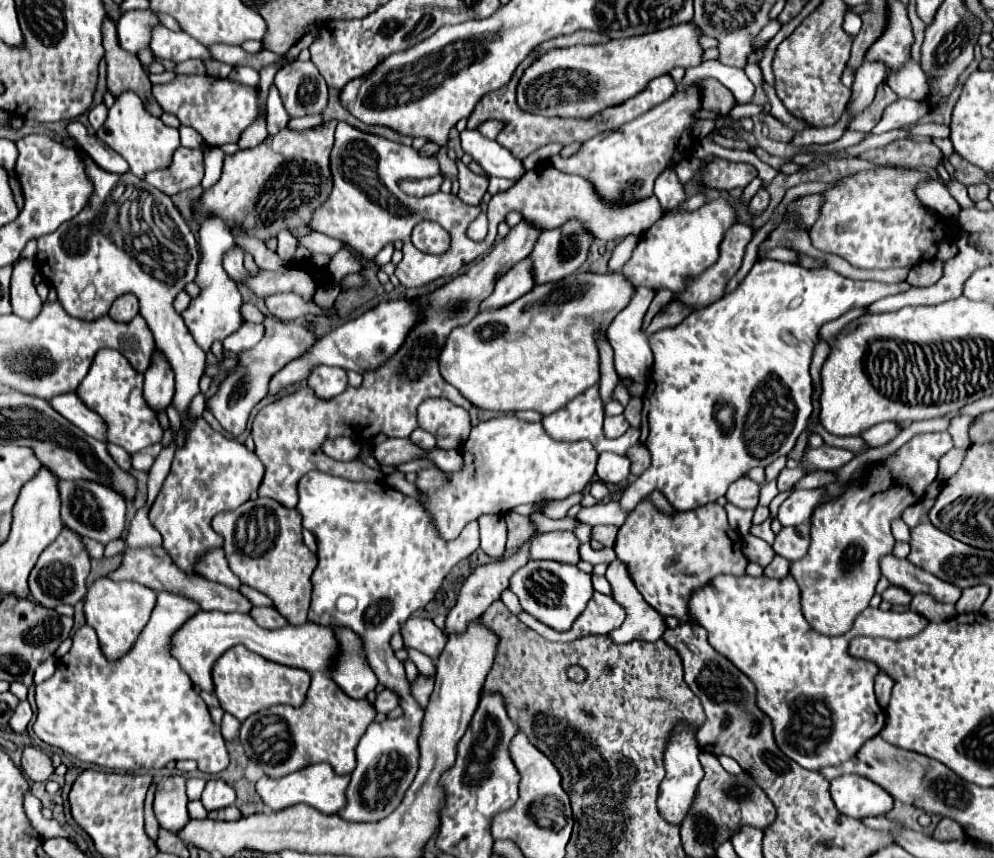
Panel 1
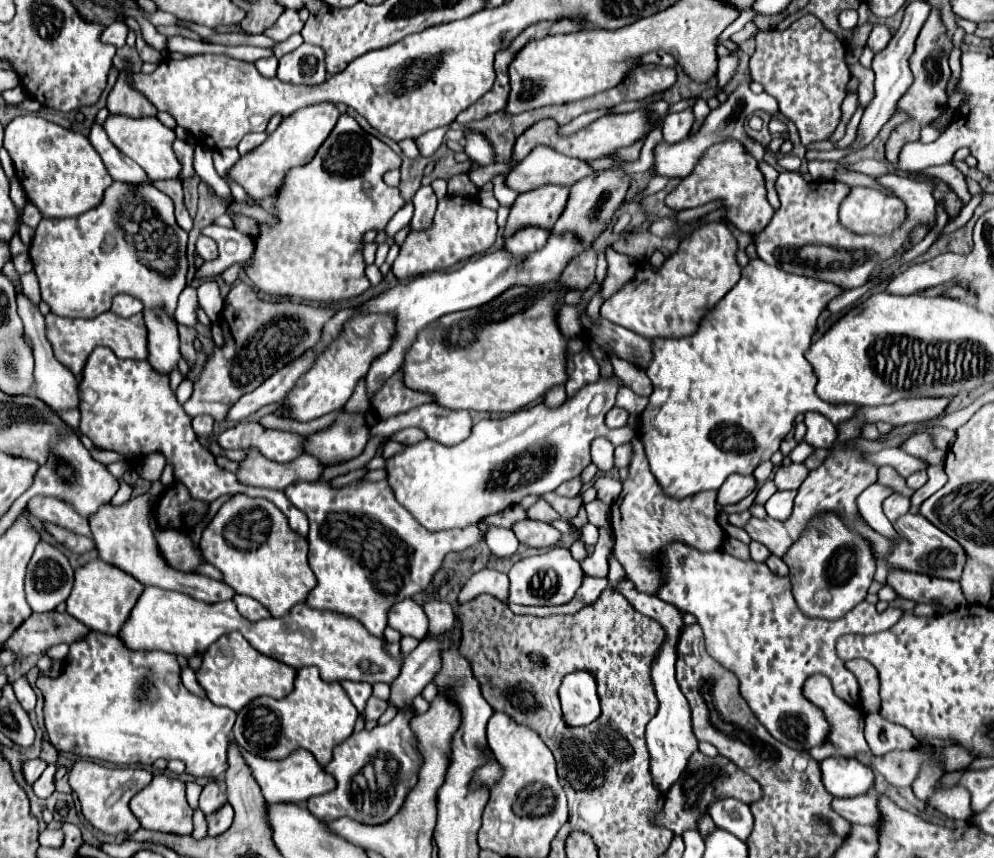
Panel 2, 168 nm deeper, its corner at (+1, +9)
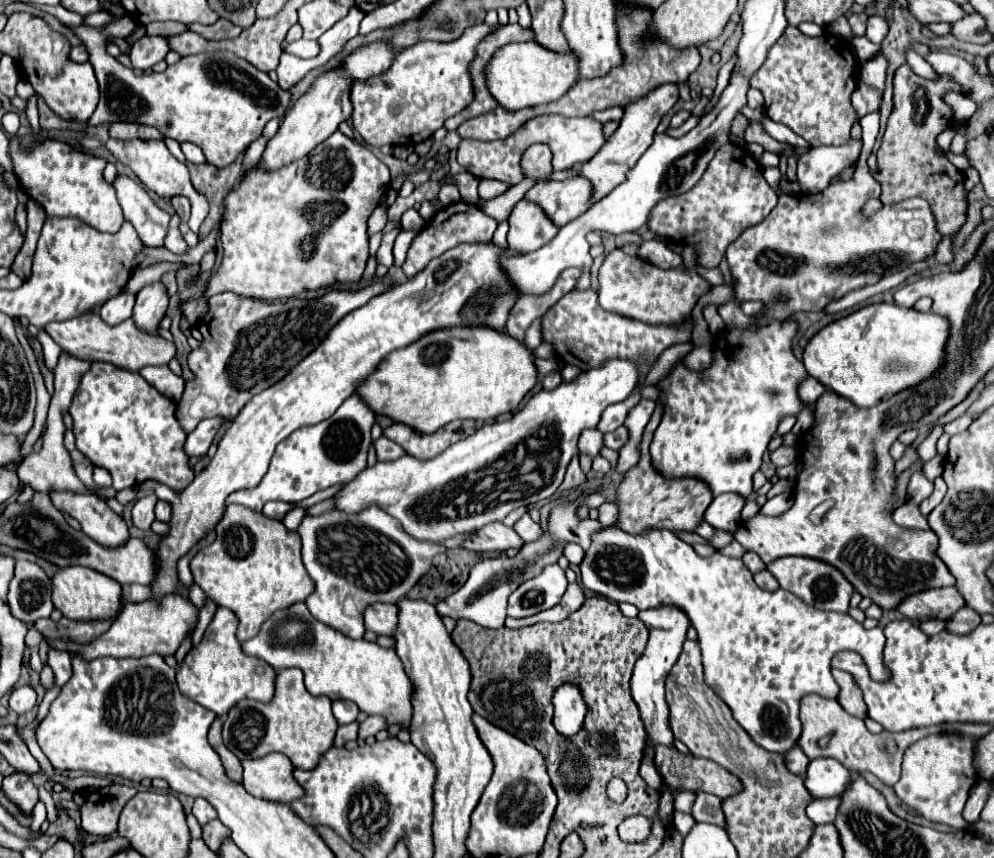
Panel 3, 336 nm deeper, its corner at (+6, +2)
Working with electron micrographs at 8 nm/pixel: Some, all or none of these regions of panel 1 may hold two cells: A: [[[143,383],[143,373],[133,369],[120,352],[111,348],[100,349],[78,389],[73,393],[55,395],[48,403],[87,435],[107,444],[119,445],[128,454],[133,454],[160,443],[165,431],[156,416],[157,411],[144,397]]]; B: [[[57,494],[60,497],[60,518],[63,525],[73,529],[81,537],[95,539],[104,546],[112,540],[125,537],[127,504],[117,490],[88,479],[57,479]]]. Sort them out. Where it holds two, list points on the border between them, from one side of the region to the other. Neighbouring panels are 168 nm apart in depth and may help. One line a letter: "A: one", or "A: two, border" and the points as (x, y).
A: two, border (75, 391), (75, 394), (103, 421), (105, 441)
B: one

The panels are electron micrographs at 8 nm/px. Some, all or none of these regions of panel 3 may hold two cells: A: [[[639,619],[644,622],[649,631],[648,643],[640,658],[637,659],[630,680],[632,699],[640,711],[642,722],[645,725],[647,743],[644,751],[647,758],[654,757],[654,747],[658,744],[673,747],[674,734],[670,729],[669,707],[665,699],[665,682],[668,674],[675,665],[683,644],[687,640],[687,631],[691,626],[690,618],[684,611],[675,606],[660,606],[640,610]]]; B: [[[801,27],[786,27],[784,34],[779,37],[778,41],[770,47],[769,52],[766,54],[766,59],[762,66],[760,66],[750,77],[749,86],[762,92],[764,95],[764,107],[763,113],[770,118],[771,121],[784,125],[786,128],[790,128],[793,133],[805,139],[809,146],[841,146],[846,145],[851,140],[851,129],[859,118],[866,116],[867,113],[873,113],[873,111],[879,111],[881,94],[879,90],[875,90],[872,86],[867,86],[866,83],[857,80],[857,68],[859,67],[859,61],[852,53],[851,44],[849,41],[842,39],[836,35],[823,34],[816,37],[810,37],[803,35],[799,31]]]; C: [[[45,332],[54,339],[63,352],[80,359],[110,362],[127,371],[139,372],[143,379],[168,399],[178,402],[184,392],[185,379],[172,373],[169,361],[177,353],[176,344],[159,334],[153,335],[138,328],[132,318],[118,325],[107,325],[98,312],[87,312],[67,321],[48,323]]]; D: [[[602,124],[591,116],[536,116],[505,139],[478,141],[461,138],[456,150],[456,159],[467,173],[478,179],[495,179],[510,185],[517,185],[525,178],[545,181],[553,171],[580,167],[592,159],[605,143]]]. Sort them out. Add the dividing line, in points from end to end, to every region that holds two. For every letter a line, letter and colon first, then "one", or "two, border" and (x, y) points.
A: one
B: two, border (857, 80), (855, 88), (850, 95), (850, 102), (859, 117)
C: two, border (167, 365), (147, 365), (139, 372)
D: two, border (553, 170), (549, 149), (542, 142), (533, 143), (520, 160), (525, 177)

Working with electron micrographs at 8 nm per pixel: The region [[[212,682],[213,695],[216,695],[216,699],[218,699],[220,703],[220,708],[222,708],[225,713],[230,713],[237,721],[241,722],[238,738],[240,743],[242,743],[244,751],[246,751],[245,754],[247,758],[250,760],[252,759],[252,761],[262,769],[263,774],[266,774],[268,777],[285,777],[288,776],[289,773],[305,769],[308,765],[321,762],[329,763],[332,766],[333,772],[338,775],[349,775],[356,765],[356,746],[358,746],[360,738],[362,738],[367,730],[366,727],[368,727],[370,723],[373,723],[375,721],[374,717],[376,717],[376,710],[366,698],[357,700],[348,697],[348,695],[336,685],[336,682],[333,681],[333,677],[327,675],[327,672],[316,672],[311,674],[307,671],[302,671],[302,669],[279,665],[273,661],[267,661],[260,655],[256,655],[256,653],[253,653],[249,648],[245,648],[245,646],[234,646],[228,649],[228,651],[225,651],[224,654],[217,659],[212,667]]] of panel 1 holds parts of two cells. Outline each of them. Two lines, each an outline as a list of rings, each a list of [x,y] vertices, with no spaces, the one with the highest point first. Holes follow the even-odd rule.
[[[234,646],[214,663],[212,682],[213,695],[216,695],[220,708],[234,716],[237,721],[243,722],[250,715],[274,705],[298,708],[304,703],[311,682],[311,673],[267,661],[245,646]]]
[[[316,672],[311,674],[311,682],[308,688],[304,703],[298,708],[286,705],[274,705],[250,715],[248,719],[241,722],[238,732],[238,738],[248,759],[252,759],[263,774],[268,777],[285,777],[289,773],[305,769],[313,763],[329,763],[333,772],[338,775],[349,775],[356,765],[356,746],[360,738],[367,730],[366,727],[373,723],[376,717],[376,710],[367,699],[357,700],[348,697],[332,676],[327,672]]]

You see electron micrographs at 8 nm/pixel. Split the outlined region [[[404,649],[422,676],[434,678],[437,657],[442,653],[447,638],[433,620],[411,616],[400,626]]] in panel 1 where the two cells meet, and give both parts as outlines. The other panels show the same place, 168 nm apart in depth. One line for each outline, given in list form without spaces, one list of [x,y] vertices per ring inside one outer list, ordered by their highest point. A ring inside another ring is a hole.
[[[411,616],[400,626],[404,647],[420,651],[431,659],[437,660],[447,643],[447,638],[436,627],[433,620],[421,616]]]
[[[404,647],[408,651],[409,659],[414,662],[418,671],[422,676],[434,678],[436,673],[436,663],[434,659],[408,647]]]

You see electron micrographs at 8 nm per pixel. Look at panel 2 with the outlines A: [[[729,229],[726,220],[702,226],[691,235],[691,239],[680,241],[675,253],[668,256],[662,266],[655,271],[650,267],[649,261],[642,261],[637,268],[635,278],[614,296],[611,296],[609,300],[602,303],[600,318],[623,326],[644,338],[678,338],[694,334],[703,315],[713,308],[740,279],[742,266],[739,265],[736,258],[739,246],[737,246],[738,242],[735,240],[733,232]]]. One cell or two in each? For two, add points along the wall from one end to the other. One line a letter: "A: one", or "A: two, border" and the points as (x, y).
A: one

